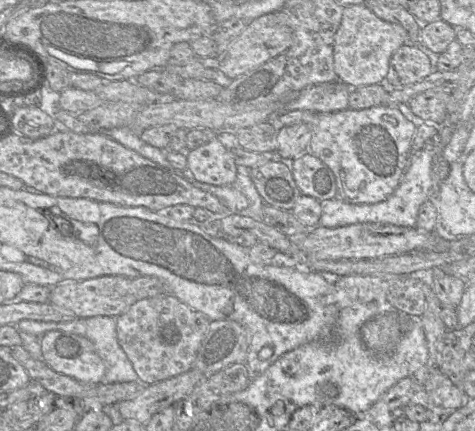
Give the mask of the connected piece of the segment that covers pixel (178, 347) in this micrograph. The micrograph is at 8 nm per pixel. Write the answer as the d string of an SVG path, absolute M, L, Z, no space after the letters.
M174 297L144 298L116 317L118 343L131 361L138 380L154 384L190 371L211 320Z

